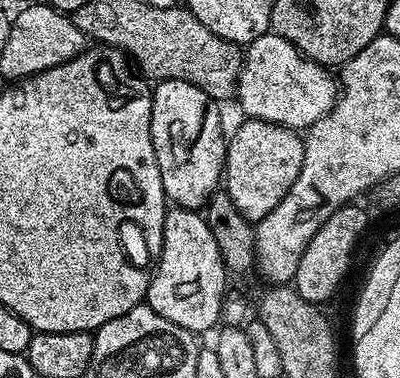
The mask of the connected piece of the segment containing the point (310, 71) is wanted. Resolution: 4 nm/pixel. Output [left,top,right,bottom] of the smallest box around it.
[236,32,336,132]

